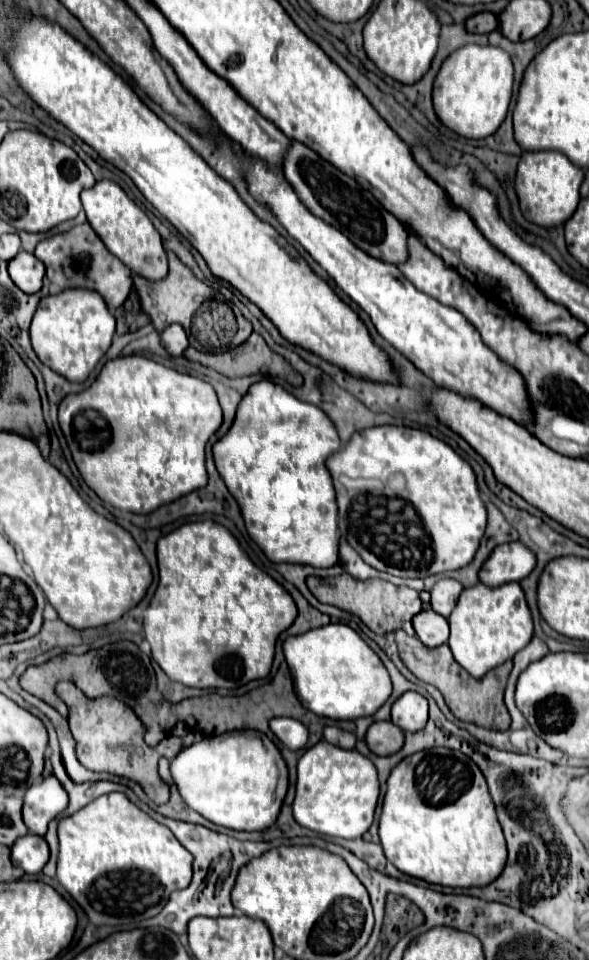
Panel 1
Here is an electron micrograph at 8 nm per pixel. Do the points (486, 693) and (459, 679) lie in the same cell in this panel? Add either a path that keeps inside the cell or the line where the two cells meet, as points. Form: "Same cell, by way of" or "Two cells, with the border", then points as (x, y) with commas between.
Same cell, by way of (468, 695)

